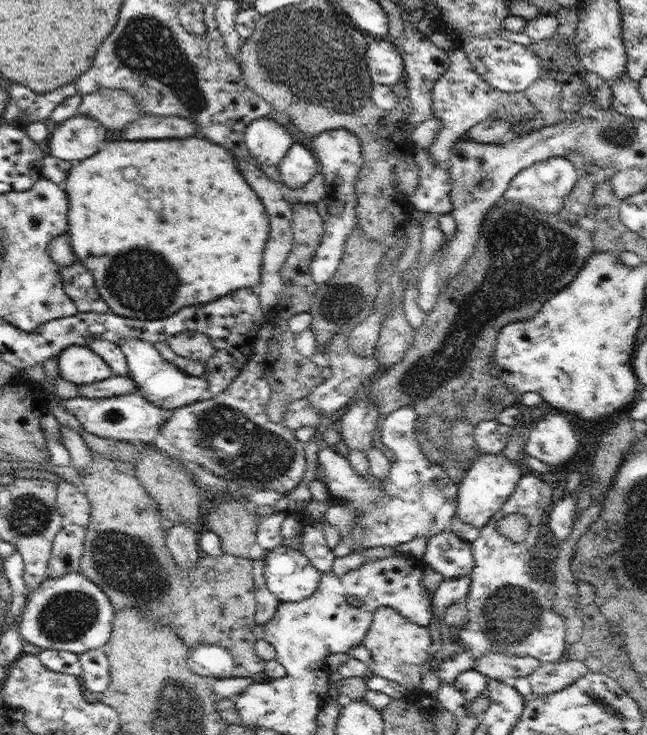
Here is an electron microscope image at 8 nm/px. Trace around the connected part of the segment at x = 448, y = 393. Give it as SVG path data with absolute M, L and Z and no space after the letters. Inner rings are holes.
M502 198L490 208L481 223L479 238L474 253L466 265L456 273L454 279L446 281L436 300L436 306L427 313L424 324L416 330L412 346L396 364L380 372L374 379L365 398L376 402L381 417L376 422L372 440L377 448L391 461L395 452L381 440L382 421L384 416L398 408L412 406L416 410L417 440L431 462L441 464L443 452L430 442L426 434L426 417L436 411L442 413L450 424L458 417L466 417L470 424L476 426L484 420L494 420L510 406L515 406L520 396L510 391L500 379L500 367L496 363L495 348L499 331L510 322L533 320L546 300L566 288L584 262L593 254L593 238L579 225L571 224L563 215L547 214L536 211L527 204L513 202Z

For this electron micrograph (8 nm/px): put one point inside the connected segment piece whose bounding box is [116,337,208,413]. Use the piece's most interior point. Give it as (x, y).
(161, 382)

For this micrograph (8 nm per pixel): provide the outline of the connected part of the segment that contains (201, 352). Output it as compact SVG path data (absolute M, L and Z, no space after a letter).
M185 331L166 340L176 354L204 363L214 355L214 346L206 334Z

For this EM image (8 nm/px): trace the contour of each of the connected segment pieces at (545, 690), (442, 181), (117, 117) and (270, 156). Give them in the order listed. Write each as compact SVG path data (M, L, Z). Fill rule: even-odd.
M564 657L556 662L544 661L531 676L527 677L532 685L532 694L523 696L523 702L529 704L533 697L564 690L586 674L589 674L589 667L580 660L568 660Z
M417 146L413 159L418 165L419 184L414 194L408 196L409 203L422 214L449 214L452 211L449 172L436 166L422 147Z
M108 88L84 95L77 113L99 120L112 136L126 129L126 124L134 121L138 115L147 114L138 106L132 94L126 90Z
M266 116L248 124L244 140L250 156L264 165L278 166L292 146L288 130Z

